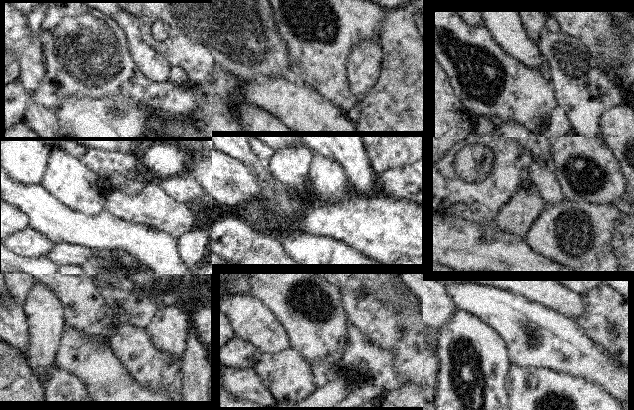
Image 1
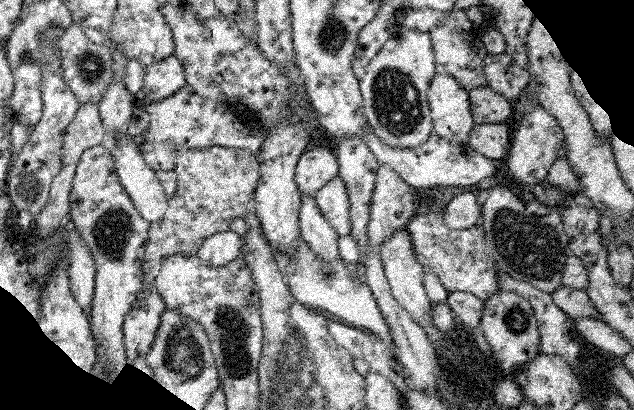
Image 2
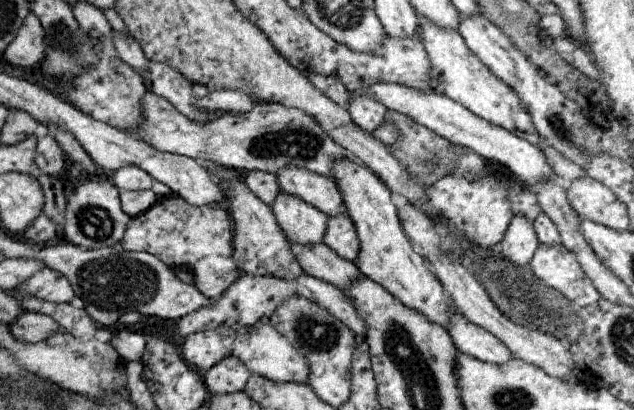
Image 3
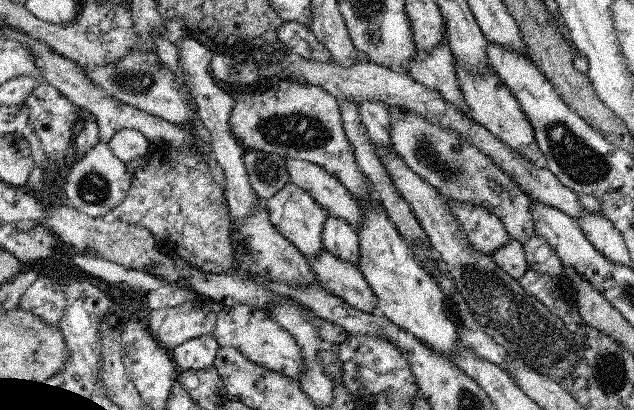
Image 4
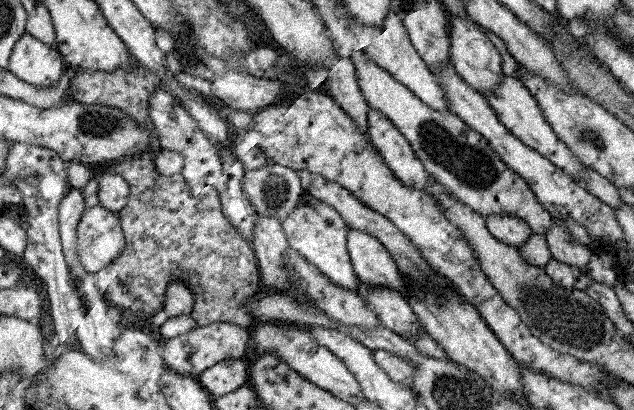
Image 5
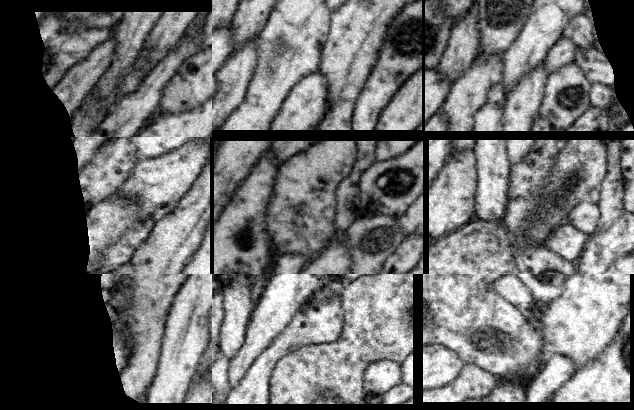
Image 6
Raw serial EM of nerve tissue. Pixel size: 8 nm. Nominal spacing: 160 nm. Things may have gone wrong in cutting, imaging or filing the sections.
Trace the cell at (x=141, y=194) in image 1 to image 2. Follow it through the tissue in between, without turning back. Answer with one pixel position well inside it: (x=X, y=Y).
(x=459, y=258)

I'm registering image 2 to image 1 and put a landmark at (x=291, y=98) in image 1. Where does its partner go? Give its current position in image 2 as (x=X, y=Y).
(x=288, y=277)

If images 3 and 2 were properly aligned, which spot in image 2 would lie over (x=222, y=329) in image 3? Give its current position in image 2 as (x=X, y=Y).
(x=470, y=148)

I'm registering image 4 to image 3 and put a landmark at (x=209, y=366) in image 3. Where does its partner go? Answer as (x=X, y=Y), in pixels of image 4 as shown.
(x=186, y=337)

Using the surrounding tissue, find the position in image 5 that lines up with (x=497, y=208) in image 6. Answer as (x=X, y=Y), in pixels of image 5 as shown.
(x=268, y=327)

